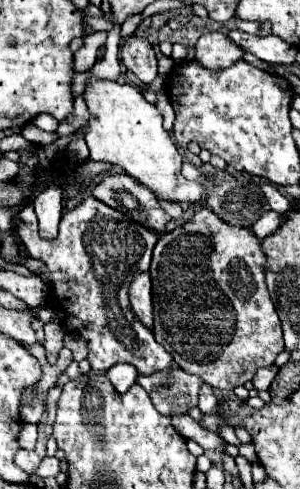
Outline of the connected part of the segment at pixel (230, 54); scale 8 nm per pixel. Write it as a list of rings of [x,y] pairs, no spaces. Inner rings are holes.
[[[207,33],[195,45],[195,61],[205,69],[227,69],[235,61],[243,57],[243,49],[239,49],[229,37],[221,33]]]

